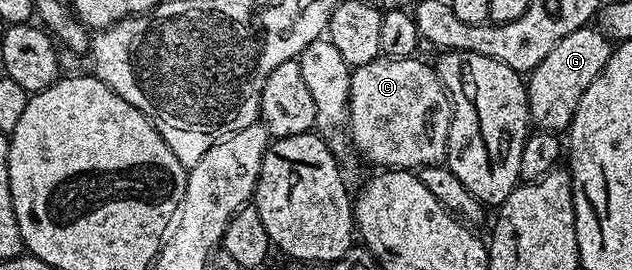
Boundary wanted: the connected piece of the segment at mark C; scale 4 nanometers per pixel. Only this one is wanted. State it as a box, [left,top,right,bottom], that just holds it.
[349,56,452,171]

